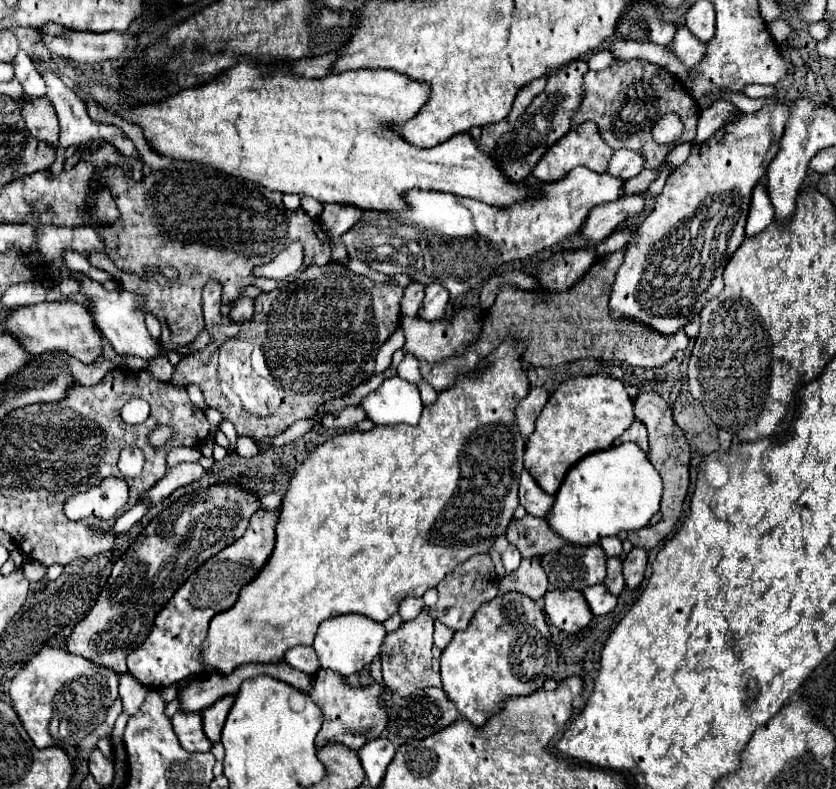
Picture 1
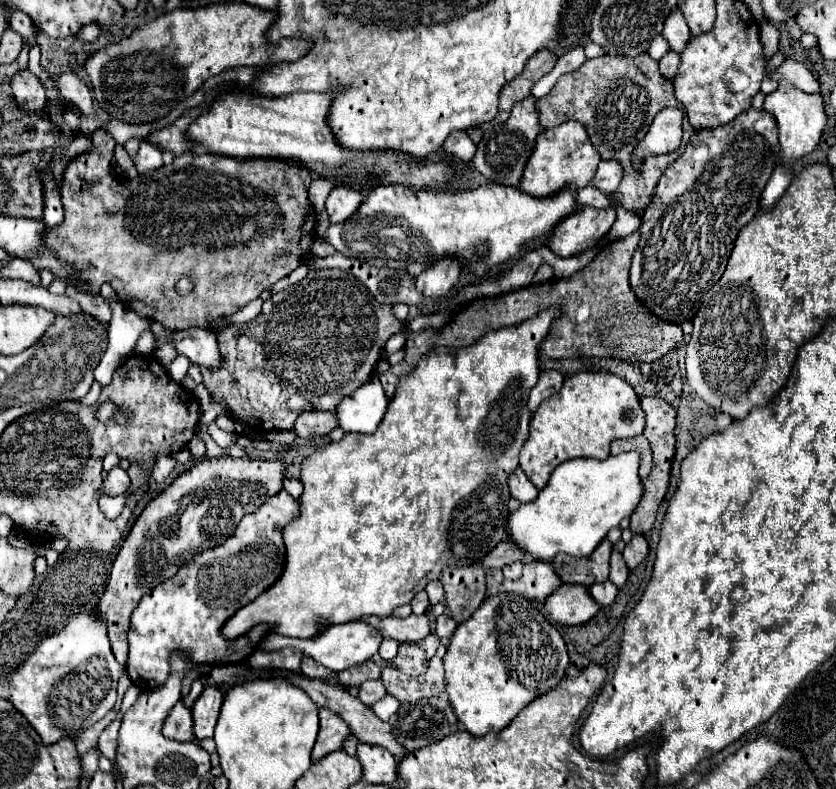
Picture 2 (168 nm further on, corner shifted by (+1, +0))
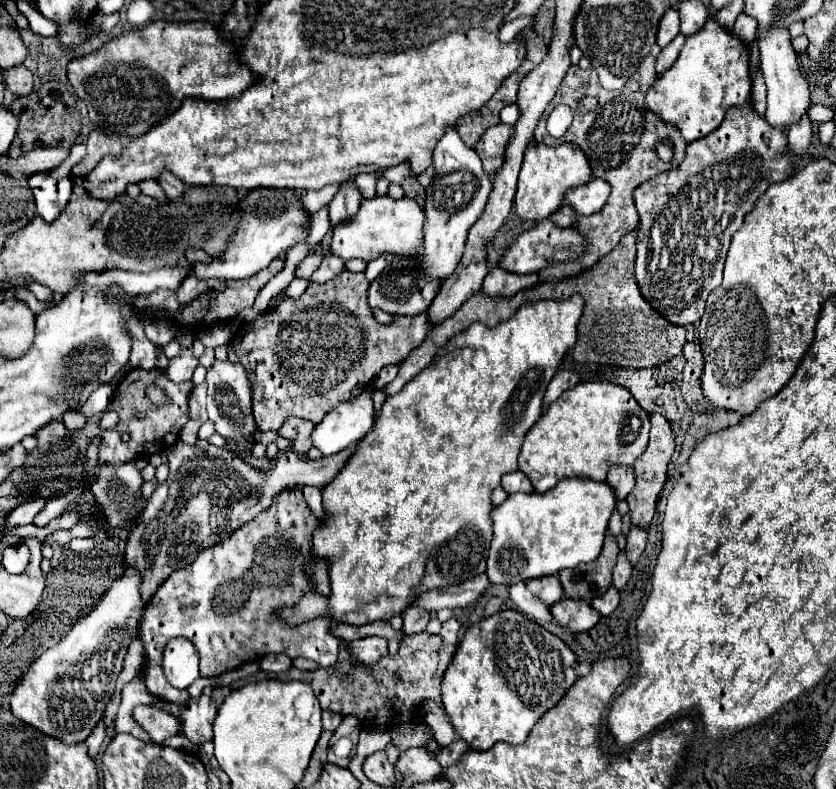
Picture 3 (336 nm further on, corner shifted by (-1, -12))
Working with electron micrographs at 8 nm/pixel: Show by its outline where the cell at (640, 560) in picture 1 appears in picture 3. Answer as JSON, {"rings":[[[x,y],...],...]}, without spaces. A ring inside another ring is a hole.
{"rings":[[[631,526],[629,534],[627,534],[627,548],[625,548],[631,564],[637,564],[641,552],[645,550],[645,544],[647,544],[647,532],[639,526]]]}

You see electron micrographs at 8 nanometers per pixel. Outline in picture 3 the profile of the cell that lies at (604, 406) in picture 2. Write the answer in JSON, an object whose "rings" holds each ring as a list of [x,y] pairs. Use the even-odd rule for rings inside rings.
{"rings":[[[581,382],[569,392],[563,392],[559,400],[555,400],[551,406],[547,406],[543,416],[525,436],[525,442],[519,454],[519,470],[531,480],[537,492],[547,492],[559,480],[571,478],[571,476],[603,482],[609,466],[613,464],[631,466],[645,452],[647,436],[649,436],[649,416],[633,400],[633,396],[625,392],[625,388],[611,382]]]}

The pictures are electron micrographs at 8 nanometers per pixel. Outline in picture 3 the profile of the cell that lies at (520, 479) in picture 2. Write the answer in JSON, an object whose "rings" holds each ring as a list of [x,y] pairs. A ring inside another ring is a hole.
{"rings":[[[521,470],[505,474],[501,478],[501,486],[505,488],[507,494],[513,494],[513,492],[533,492],[533,486],[531,486],[529,478]]]}

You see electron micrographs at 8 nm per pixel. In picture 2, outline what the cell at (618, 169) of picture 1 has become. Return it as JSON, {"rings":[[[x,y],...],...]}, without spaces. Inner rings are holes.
{"rings":[[[601,160],[593,184],[603,192],[611,194],[617,190],[621,178],[623,178],[623,166],[619,160]]]}

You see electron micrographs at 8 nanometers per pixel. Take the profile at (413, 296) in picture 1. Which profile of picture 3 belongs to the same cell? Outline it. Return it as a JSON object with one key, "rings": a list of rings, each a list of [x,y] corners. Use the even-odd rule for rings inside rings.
{"rings":[[[421,252],[417,258],[399,258],[399,256],[389,256],[389,266],[385,268],[385,272],[381,272],[369,288],[369,306],[371,308],[381,308],[385,312],[391,314],[417,314],[417,312],[425,312],[429,308],[429,304],[433,302],[433,298],[439,292],[439,280],[427,280],[425,270],[419,268],[421,264]]]}

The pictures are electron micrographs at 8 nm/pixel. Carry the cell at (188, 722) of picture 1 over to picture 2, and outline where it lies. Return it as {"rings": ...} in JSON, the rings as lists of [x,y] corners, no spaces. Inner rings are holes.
{"rings":[[[177,702],[171,714],[167,716],[165,726],[163,726],[163,736],[169,740],[179,740],[179,742],[195,740],[193,714],[189,708],[183,706],[183,702]]]}

